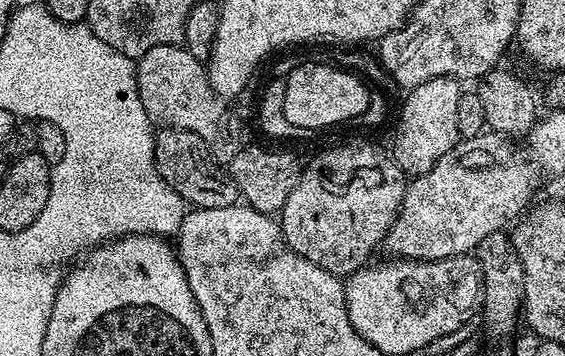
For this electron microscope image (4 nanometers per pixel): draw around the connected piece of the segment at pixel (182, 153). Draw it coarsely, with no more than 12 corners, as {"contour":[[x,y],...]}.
{"contour":[[162,128],[155,168],[184,203],[233,207],[241,196],[197,133]]}

